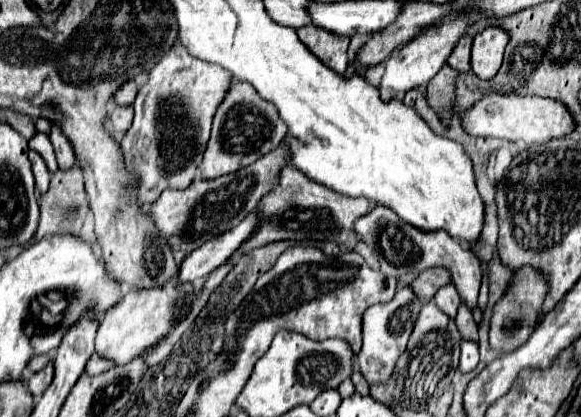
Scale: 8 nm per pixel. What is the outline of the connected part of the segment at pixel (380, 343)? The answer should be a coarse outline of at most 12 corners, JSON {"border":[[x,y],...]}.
{"border":[[411,286],[363,314],[359,368],[387,382],[423,302]]}

